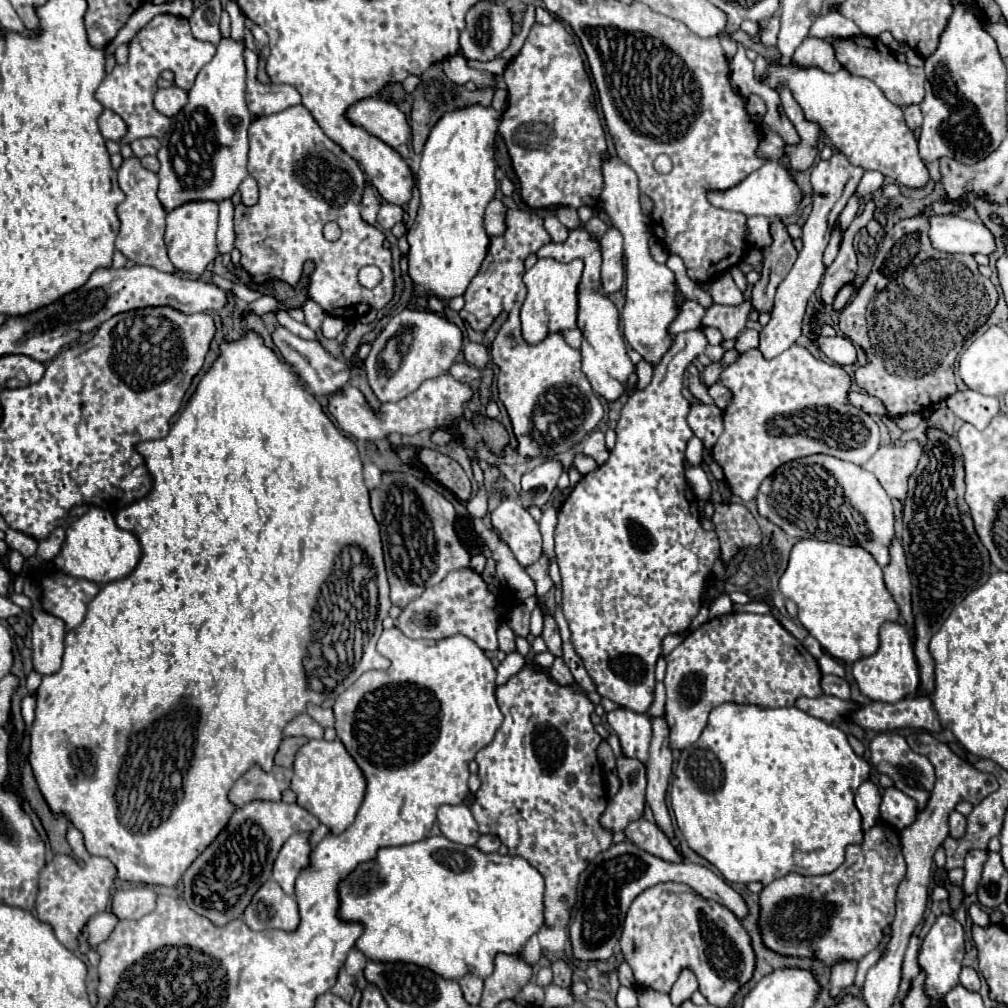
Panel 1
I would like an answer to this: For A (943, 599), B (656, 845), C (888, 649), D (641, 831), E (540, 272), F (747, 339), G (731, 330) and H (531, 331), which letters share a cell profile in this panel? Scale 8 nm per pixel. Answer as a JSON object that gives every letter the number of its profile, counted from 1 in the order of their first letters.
{"A":1,"B":2,"C":3,"D":2,"E":4,"F":5,"G":6,"H":4}

